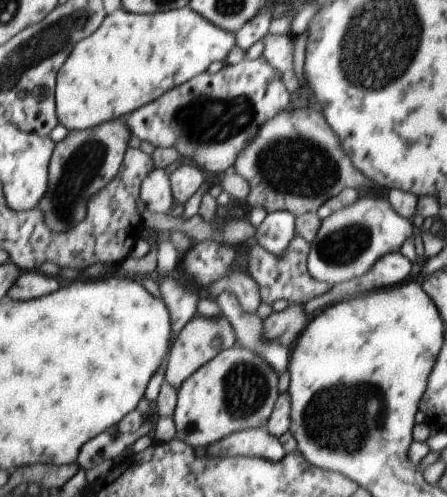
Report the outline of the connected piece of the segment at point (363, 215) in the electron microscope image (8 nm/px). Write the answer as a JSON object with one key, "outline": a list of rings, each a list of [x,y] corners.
{"outline":[[[361,195],[350,206],[344,206],[321,219],[314,238],[309,242],[307,271],[317,281],[330,285],[358,279],[378,258],[396,252],[408,236],[414,236],[410,222],[398,216],[386,199]]]}

